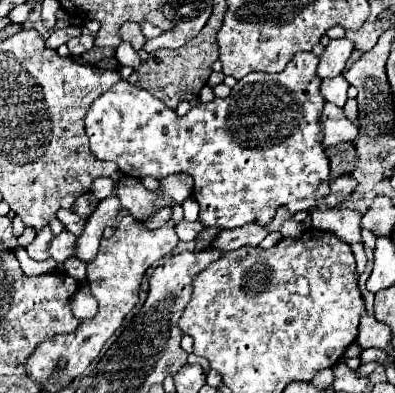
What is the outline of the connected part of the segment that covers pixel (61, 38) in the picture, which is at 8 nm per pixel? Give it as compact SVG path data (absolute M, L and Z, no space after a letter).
M69 25L69 27L63 27L63 29L53 29L51 35L47 37L45 45L47 45L49 49L57 49L59 45L67 43L71 37L79 37L79 35L81 35L81 29L75 27L75 25Z

